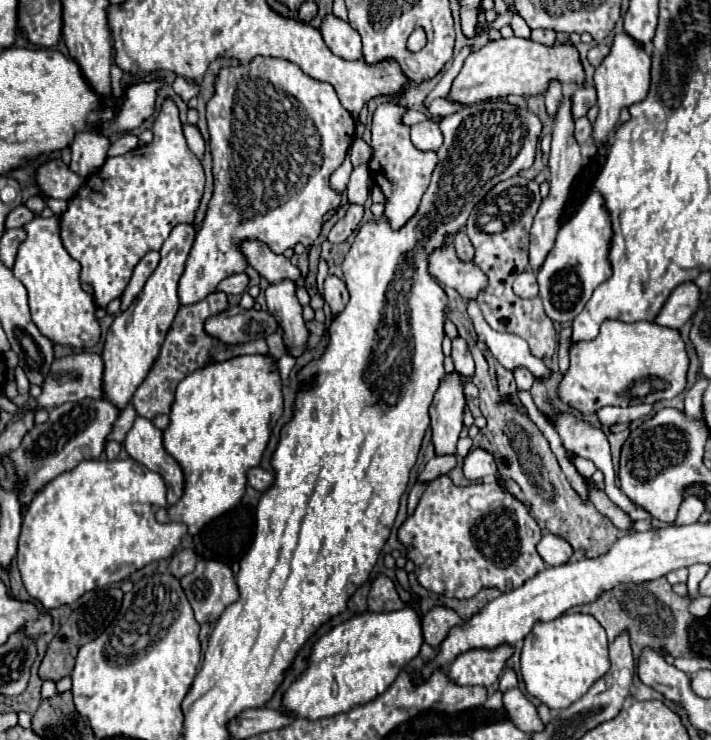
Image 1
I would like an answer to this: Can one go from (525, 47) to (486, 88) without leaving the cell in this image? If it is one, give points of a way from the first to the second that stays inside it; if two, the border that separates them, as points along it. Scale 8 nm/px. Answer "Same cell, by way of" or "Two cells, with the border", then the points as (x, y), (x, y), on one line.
Same cell, by way of (506, 75)

